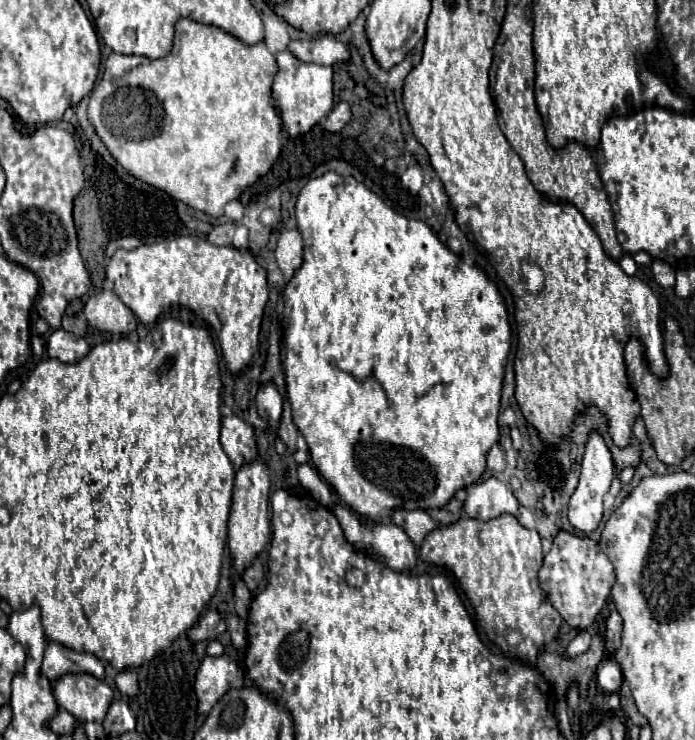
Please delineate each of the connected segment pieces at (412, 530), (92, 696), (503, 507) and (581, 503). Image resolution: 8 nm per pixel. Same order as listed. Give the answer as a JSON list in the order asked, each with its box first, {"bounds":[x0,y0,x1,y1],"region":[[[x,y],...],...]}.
[{"bounds":[393,510,437,546],"region":[[[397,510],[393,514],[393,522],[401,526],[417,546],[421,546],[425,536],[437,528],[437,522],[425,510],[413,510],[413,512]]]},{"bounds":[53,674,113,722],"region":[[[65,674],[53,684],[55,700],[79,722],[103,722],[113,690],[91,674]]]},{"bounds":[463,478,519,520],"region":[[[487,478],[479,484],[473,484],[467,488],[469,496],[465,500],[463,510],[477,520],[489,520],[501,514],[513,514],[519,516],[519,502],[513,496],[513,492],[499,482],[497,478]]]},{"bounds":[569,432,613,532],"region":[[[591,432],[585,444],[585,454],[583,454],[583,462],[581,462],[581,476],[579,476],[579,484],[569,500],[569,522],[579,530],[579,532],[591,532],[597,528],[597,524],[603,518],[603,496],[609,492],[611,486],[611,478],[613,478],[613,456],[611,450],[607,448],[605,440],[601,438],[599,432]]]}]

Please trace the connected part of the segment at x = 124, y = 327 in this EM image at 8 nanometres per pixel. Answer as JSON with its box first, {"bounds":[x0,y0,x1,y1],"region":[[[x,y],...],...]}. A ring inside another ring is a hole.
{"bounds":[83,290,137,334],"region":[[[101,290],[93,294],[87,300],[83,314],[89,326],[101,332],[129,334],[129,332],[135,332],[137,328],[137,320],[133,312],[113,294],[113,290]]]}

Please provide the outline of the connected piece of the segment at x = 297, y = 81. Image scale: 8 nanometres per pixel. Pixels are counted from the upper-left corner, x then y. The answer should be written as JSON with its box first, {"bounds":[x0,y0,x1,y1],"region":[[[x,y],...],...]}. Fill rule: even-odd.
{"bounds":[271,52,333,136],"region":[[[291,52],[277,54],[277,74],[271,86],[271,104],[281,116],[283,130],[289,136],[309,132],[317,122],[325,120],[333,108],[333,70],[331,66],[317,66],[299,62]]]}

